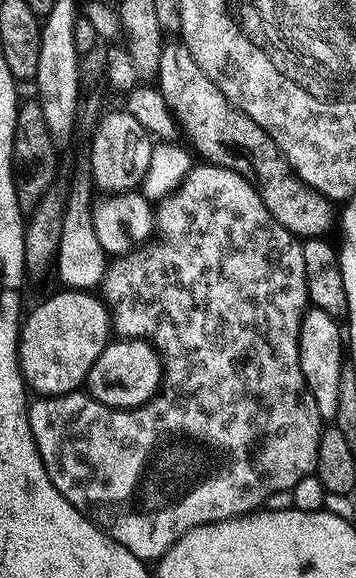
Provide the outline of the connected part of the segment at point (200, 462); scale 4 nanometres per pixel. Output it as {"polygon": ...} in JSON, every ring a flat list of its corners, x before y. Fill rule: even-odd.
{"polygon":[[197,162,194,163,192,170,187,174,187,178,183,178,181,185,179,185,170,196,163,198,156,205,155,238,150,239,144,246,130,253,116,257,105,269,105,278,99,285,99,292,105,301,105,307,109,309,112,331,121,338,140,338,148,341,157,349,160,353,161,361,164,364,164,379,161,381,160,391,153,399,138,408,109,408,107,405,100,404,91,395,81,390,68,392,65,396,51,396,40,401,41,409,38,410,37,416,41,420,37,420,36,416,36,418,30,419,29,425,33,431,33,437,35,438,35,446,39,450,39,458,43,458,43,466,47,470,47,474,51,478,55,490,59,490,59,494,63,494,63,498,67,498,67,502,71,502,71,506,78,508,79,511,85,516,88,516,97,527,103,529,112,540,119,542,127,550,131,550,131,554,135,554,139,559,146,562,160,561,161,557,165,555,165,551,167,551,183,533,190,532,192,528,198,528,204,524,214,524,220,520,230,520,236,516,244,516,254,510,260,509,262,505,264,505,265,500,271,497,271,494,275,494,276,491,293,489,295,482,299,482,299,478,307,478,308,476,314,475,316,455,319,454,319,442,323,429,323,417,319,414,319,406,315,406,315,398,311,394,311,390,305,386,303,370,301,369,299,334,301,333,301,318,305,315,307,305,309,304,307,278,303,270,303,250,301,246,302,241,283,227,271,214,271,210,267,210,267,206,263,206,263,198,259,198,259,194,253,189,253,183,251,183,246,176,240,176,235,170,224,168,218,164]]}

